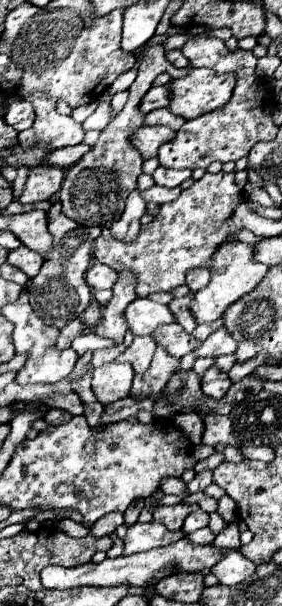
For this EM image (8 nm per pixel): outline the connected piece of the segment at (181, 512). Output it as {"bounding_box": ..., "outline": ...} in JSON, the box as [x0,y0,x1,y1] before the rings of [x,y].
{"bounding_box":[152,503,198,531],"outline":[[[182,503],[180,505],[170,505],[170,507],[168,505],[158,505],[152,515],[154,515],[154,521],[166,525],[170,531],[180,531],[184,519],[196,509],[198,509],[198,505],[182,505]]]}

